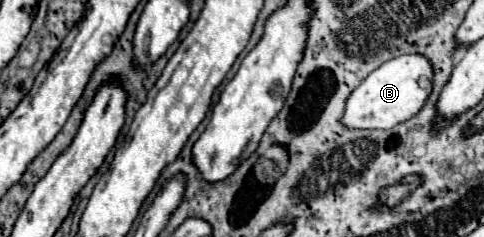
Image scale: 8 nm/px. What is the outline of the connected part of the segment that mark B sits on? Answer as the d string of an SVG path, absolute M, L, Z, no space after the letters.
M401 55L383 63L347 97L341 125L347 129L391 129L411 119L427 101L431 93L431 79L431 65L421 55Z

